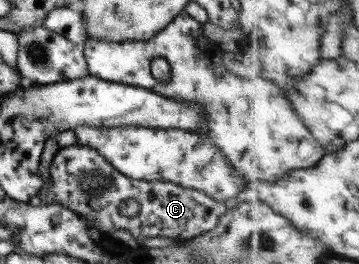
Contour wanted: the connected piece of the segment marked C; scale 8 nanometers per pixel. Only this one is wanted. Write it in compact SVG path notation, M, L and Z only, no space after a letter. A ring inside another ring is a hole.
M79 144L60 148L53 161L51 161L51 183L49 187L42 187L37 193L37 199L44 201L54 201L59 205L67 207L75 214L81 215L82 218L92 219L95 228L106 235L115 234L115 232L127 231L134 237L163 237L179 239L179 241L190 241L192 238L197 238L203 233L212 231L221 215L224 215L229 210L229 205L223 202L215 201L209 198L203 191L187 189L173 182L138 180L127 177L119 173L109 163L98 150L94 150L89 146L80 146ZM128 200L137 201L140 206L139 214L134 217L123 216L120 212L120 206Z

